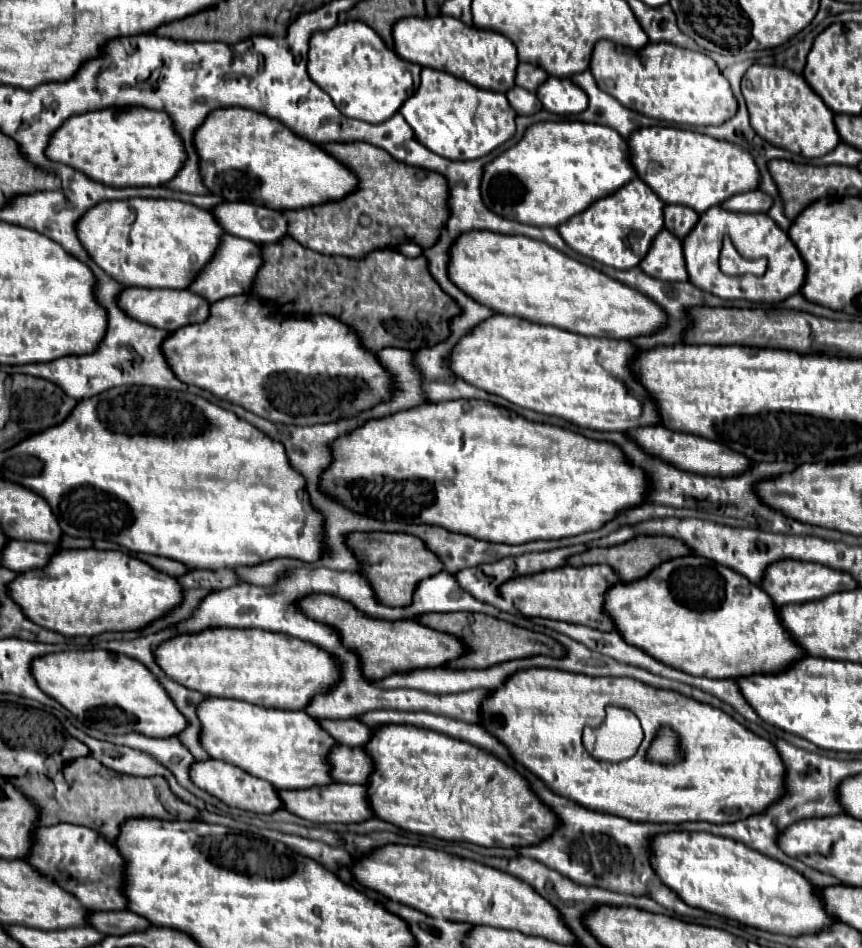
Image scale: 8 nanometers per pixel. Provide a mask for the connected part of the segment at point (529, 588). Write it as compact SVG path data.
M592 564L592 566L562 566L556 570L544 570L540 574L528 574L520 578L512 578L500 586L500 596L504 600L510 600L520 614L532 618L550 618L550 620L562 620L570 624L582 624L582 626L592 626L602 632L612 632L614 624L610 618L602 612L604 604L604 592L608 586L620 582L612 568Z

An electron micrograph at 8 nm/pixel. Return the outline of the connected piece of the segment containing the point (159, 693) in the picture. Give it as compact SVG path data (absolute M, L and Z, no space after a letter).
M66 650L32 660L32 676L44 694L62 704L88 728L104 734L138 732L152 738L176 736L186 718L176 710L158 680L140 662L106 650Z

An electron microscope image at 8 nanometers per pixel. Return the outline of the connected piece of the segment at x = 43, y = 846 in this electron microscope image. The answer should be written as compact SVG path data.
M56 824L48 828L36 828L32 832L32 846L24 858L40 874L54 878L68 894L74 894L86 910L124 910L126 900L120 894L122 888L122 858L116 848L100 834L86 826Z

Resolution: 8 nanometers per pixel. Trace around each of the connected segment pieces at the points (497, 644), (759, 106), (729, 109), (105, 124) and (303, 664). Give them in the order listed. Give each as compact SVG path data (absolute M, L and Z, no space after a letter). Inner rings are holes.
M446 612L446 614L420 614L416 616L416 620L432 630L438 632L446 632L452 636L458 636L460 642L464 644L464 654L452 662L448 662L448 668L488 668L506 660L514 660L514 658L528 658L528 656L536 656L536 654L544 654L544 656L552 656L552 658L562 658L564 650L558 642L554 642L552 638L540 634L540 632L532 632L526 628L518 628L514 624L508 624L504 620L496 620L484 614L472 614L472 612Z
M752 64L744 74L742 96L746 100L754 132L778 148L790 150L804 158L820 158L840 144L840 136L832 120L834 112L800 74L788 68Z
M600 40L592 50L590 72L600 90L612 94L630 110L662 122L682 126L718 126L738 110L730 84L718 70L716 62L702 52L684 50L674 44L648 42L644 48L632 50L610 40Z
M142 106L74 114L50 134L44 154L48 154L52 162L74 166L106 186L162 186L174 178L184 162L182 140L172 128L168 114Z
M206 628L196 634L178 634L156 646L154 658L164 674L184 688L282 710L304 710L314 694L328 690L340 678L332 656L318 646L258 628Z

